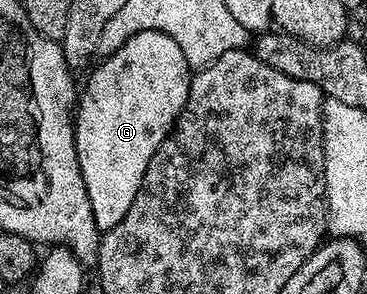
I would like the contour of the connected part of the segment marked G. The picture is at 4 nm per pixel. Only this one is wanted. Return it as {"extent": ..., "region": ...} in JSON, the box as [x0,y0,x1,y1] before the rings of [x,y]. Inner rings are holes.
{"extent":[73,31,193,231],"region":[[[141,31],[133,35],[117,52],[102,58],[103,62],[91,73],[87,86],[82,86],[77,108],[73,113],[77,163],[81,163],[81,175],[85,179],[85,191],[89,191],[89,207],[93,207],[93,219],[100,231],[117,227],[121,219],[133,207],[141,179],[161,143],[175,126],[189,99],[189,87],[193,70],[185,59],[181,47],[161,31]]]}

